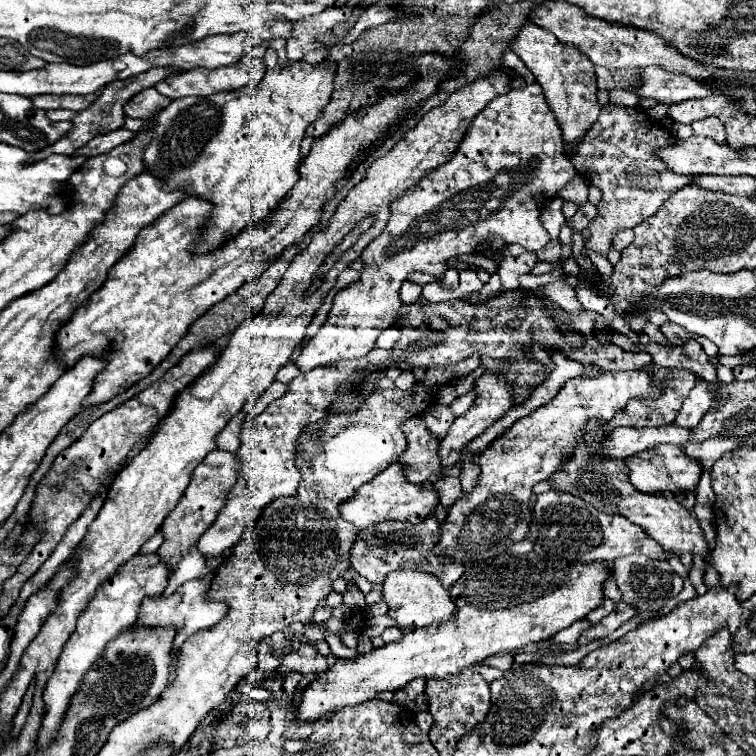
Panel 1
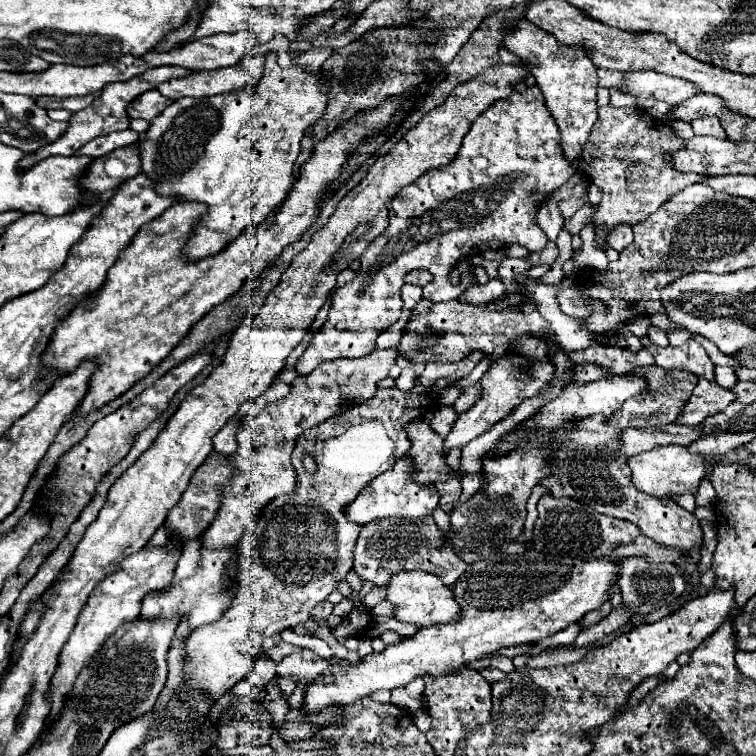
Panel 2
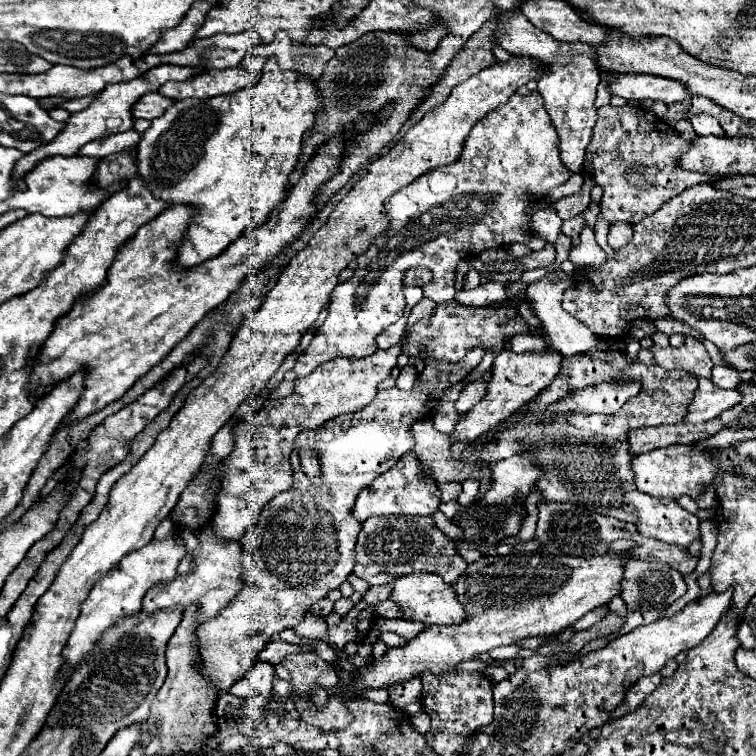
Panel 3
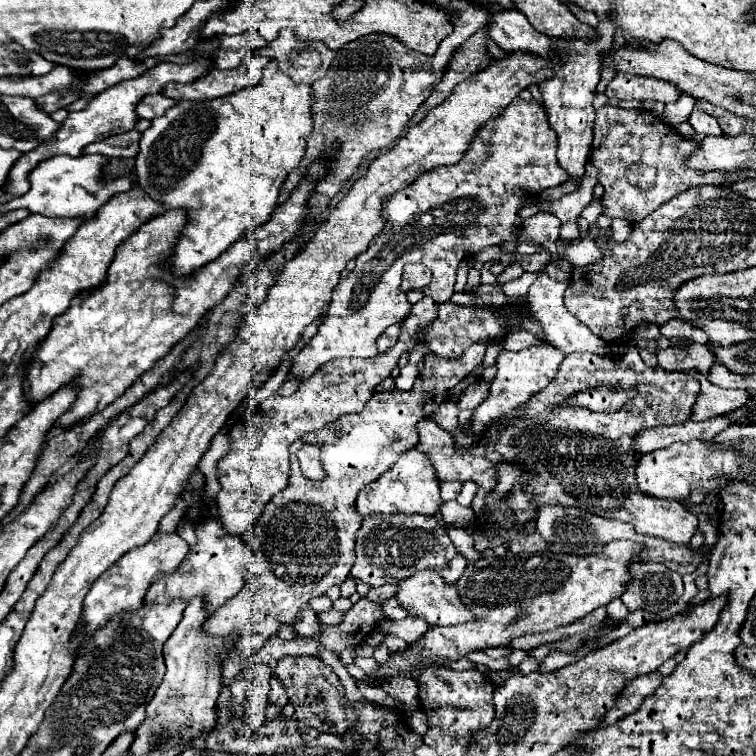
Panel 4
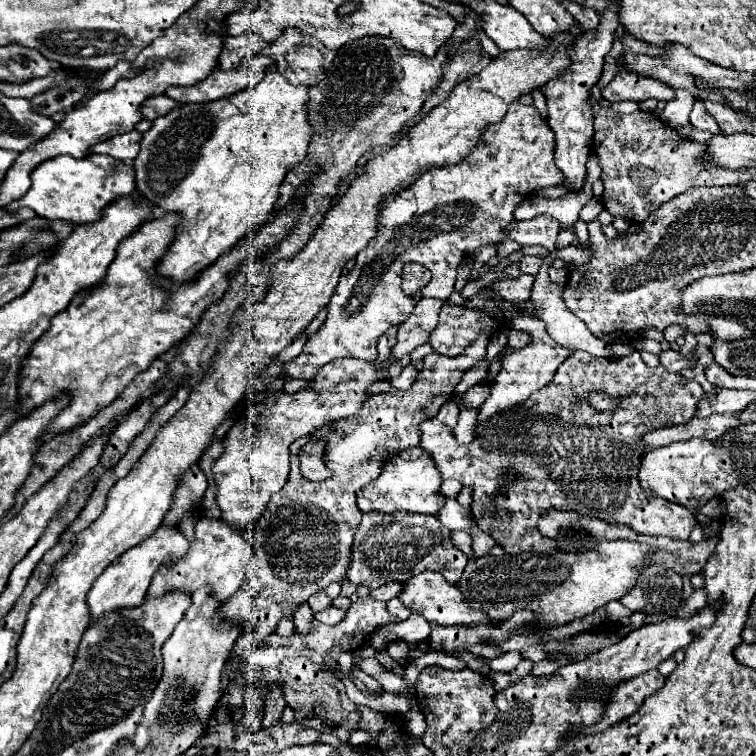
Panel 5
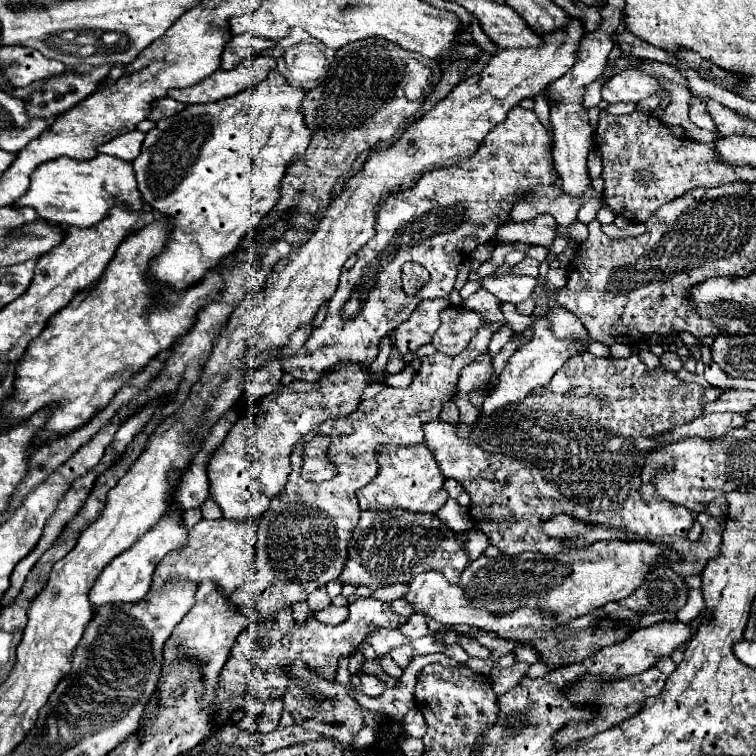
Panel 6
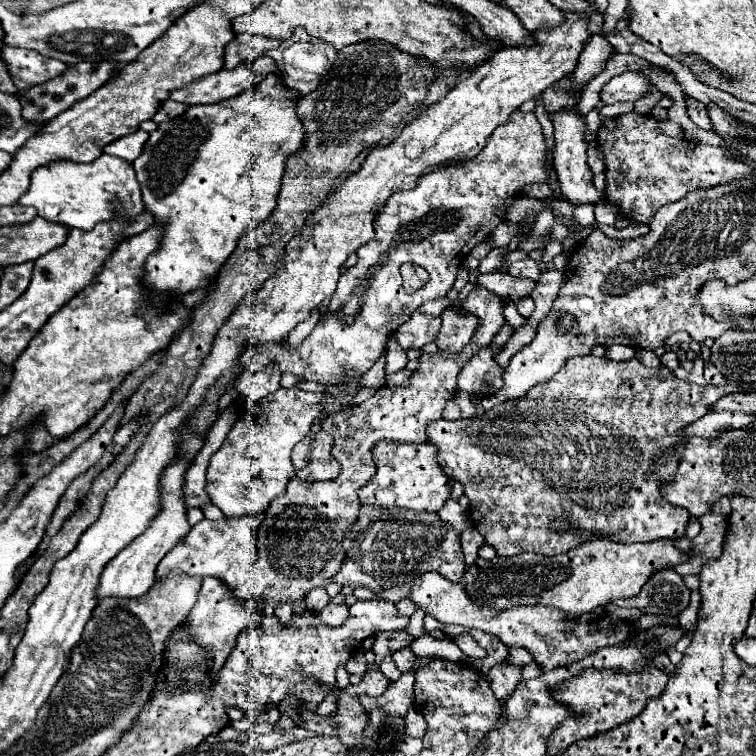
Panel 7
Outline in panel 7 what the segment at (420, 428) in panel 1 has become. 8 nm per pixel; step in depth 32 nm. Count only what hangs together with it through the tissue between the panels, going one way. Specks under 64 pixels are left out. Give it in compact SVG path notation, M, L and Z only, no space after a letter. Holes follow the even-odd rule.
M588 354L568 360L546 384L534 386L524 398L504 402L474 420L436 420L428 424L426 436L438 448L442 470L464 484L474 528L500 556L522 552L552 556L572 548L568 536L548 532L548 524L556 518L566 518L584 532L604 532L616 542L682 538L690 522L688 512L660 496L660 480L668 480L676 472L678 462L676 454L666 452L682 442L676 436L678 428L698 420L710 404L736 390L742 388L684 382L664 366L646 368L638 358L616 362ZM658 456L666 458L656 464L654 458Z

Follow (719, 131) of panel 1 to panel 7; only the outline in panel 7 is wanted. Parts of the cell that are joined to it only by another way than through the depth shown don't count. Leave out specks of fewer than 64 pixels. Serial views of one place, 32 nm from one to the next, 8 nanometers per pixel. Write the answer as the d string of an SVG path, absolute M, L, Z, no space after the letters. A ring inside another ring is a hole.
M688 98L688 116L696 126L700 126L704 130L712 130L712 122L710 122L710 116L706 112L706 104L702 104L694 98Z

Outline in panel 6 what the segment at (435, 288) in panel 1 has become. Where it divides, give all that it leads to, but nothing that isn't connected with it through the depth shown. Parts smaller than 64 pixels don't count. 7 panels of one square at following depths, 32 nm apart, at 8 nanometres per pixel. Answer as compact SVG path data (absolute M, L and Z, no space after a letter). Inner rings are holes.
M516 104L508 112L508 118L488 132L484 144L480 144L474 156L462 160L458 166L454 164L426 172L412 188L396 192L384 200L376 220L376 236L368 240L368 244L356 254L358 262L340 276L340 284L328 302L326 320L310 334L294 358L282 360L282 370L292 374L296 380L318 382L320 374L338 360L372 364L372 360L378 356L378 344L382 336L398 328L398 324L402 324L412 314L420 300L448 298L454 290L458 264L462 264L478 244L490 244L498 240L498 228L510 220L510 210L518 200L518 192L530 192L538 184L554 184L556 180L558 176L552 164L552 132L544 128L534 110L526 110ZM404 262L418 262L430 272L430 282L418 290L416 296L407 296L402 289L401 268Z

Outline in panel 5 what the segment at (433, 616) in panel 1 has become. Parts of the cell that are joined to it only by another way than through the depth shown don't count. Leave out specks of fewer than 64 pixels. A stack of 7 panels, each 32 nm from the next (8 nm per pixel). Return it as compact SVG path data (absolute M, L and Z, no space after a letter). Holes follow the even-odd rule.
M420 572L416 576L412 576L408 582L402 584L402 592L398 596L402 600L402 604L406 608L410 608L410 612L422 614L430 624L438 624L438 626L454 626L454 624L482 624L488 622L488 618L482 612L474 612L472 608L468 608L468 604L462 598L462 592L458 586L452 586L444 580L444 576L440 572Z

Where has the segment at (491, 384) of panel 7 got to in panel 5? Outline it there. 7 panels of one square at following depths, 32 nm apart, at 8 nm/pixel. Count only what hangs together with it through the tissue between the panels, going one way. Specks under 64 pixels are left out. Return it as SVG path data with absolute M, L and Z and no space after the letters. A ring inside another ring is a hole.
M482 360L476 368L472 368L472 370L468 370L466 374L464 374L464 378L460 380L460 384L456 386L456 392L454 392L454 396L462 396L468 388L472 388L474 384L480 384L480 382L486 382L486 370L488 370L488 364Z

